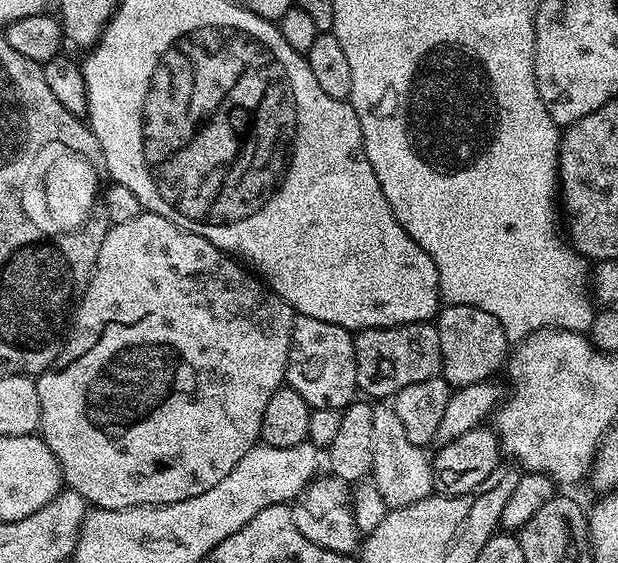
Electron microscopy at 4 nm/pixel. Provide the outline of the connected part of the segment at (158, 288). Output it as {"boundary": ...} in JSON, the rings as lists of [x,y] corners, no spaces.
{"boundary":[[[142,210],[139,217],[131,217],[131,221],[112,224],[108,229],[110,231],[105,236],[100,236],[97,266],[93,268],[93,276],[87,285],[87,289],[81,294],[81,298],[77,300],[77,306],[71,316],[71,330],[64,340],[61,351],[55,357],[53,364],[36,376],[37,388],[39,389],[39,409],[41,410],[39,434],[47,445],[47,449],[51,449],[51,453],[55,453],[55,461],[59,461],[64,486],[68,490],[79,493],[79,497],[83,497],[86,504],[92,505],[94,508],[103,511],[118,511],[128,507],[152,507],[163,503],[187,501],[187,497],[199,497],[199,493],[207,493],[207,489],[215,489],[215,485],[219,485],[219,481],[223,481],[223,477],[227,477],[227,473],[231,473],[231,469],[235,469],[235,465],[239,465],[239,461],[243,461],[243,457],[247,457],[249,450],[258,446],[267,401],[271,401],[271,393],[275,393],[286,382],[285,370],[289,364],[289,350],[291,349],[295,312],[284,299],[280,299],[273,292],[272,287],[262,282],[252,270],[242,266],[234,256],[221,251],[215,245],[211,245],[211,241],[207,241],[207,237],[199,237],[195,233],[167,221],[167,217],[157,215],[153,211]]]}

